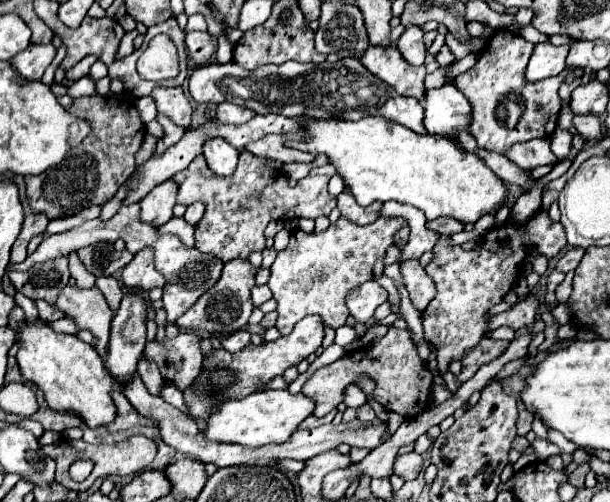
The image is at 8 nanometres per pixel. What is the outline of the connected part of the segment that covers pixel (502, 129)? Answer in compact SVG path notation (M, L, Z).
M498 30L484 46L478 62L468 72L460 74L454 84L472 104L472 126L478 146L482 150L506 154L516 142L528 142L532 138L548 138L556 130L556 118L560 112L558 88L568 78L568 70L538 80L534 84L524 82L524 74L532 55L534 44L526 42L520 34L510 30Z

